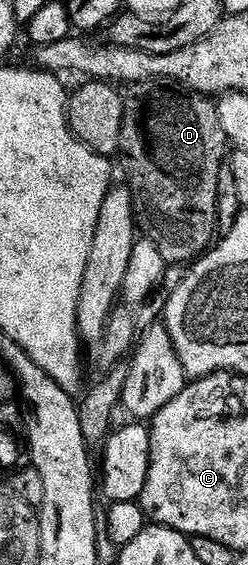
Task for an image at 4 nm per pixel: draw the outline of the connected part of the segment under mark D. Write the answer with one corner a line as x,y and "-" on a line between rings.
160,78
131,85
124,96
120,152
128,159
126,184
132,190
139,231
152,240
154,246
158,246
158,254
162,254
165,265
184,266
203,256
217,239
220,172
222,176
222,169
230,152
226,130
222,130
216,104
209,97
201,96
199,92

